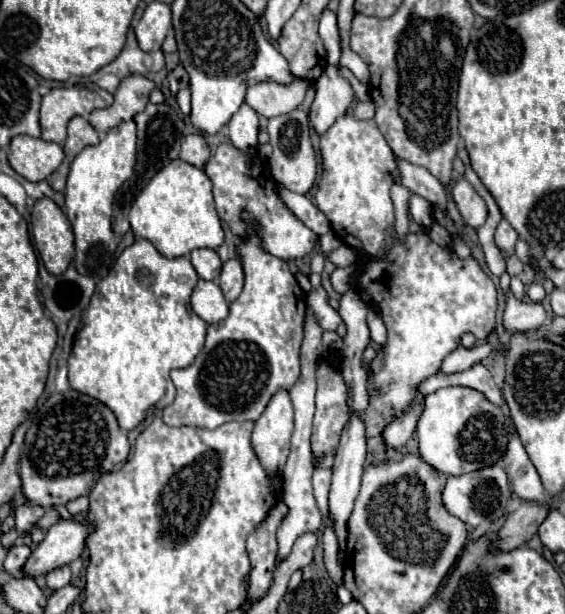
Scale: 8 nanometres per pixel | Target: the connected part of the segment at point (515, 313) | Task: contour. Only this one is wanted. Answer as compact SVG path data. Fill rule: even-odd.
M509 294L507 298L507 306L503 312L503 326L505 330L537 330L545 320L545 310L541 304L523 304L519 300L513 298L513 294Z

